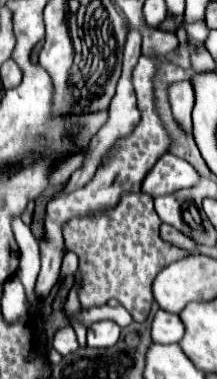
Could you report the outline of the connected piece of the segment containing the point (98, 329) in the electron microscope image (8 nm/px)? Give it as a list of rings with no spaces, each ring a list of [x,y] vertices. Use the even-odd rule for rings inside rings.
[[[100,320],[88,326],[88,346],[90,348],[110,348],[120,338],[120,326],[110,320]]]

